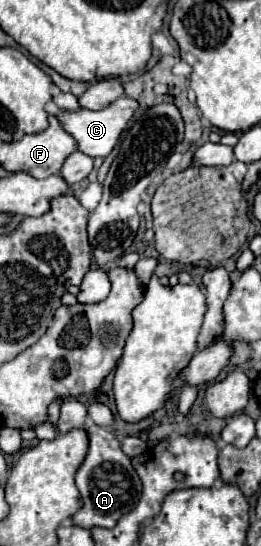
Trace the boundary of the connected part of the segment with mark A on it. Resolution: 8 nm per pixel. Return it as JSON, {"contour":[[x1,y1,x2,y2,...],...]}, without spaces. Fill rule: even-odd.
{"contour":[[97,424,89,426,89,454,85,456,83,464,79,466,79,470,75,474,75,482,81,492,83,508,73,516,73,522,81,528,115,526,123,512,133,510,133,506,139,498,139,488,141,488,141,478,137,476,135,468,131,466,129,456,123,454,115,434,111,430,107,430,105,426,97,426]]}

